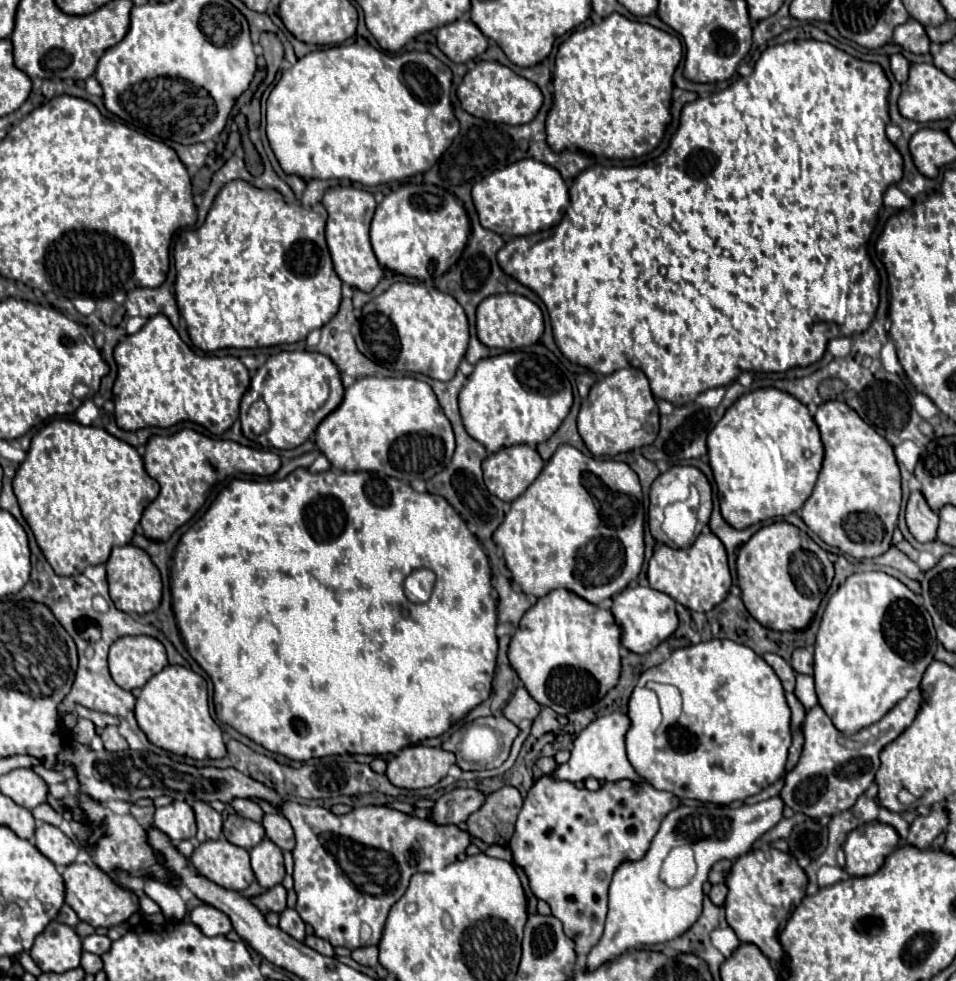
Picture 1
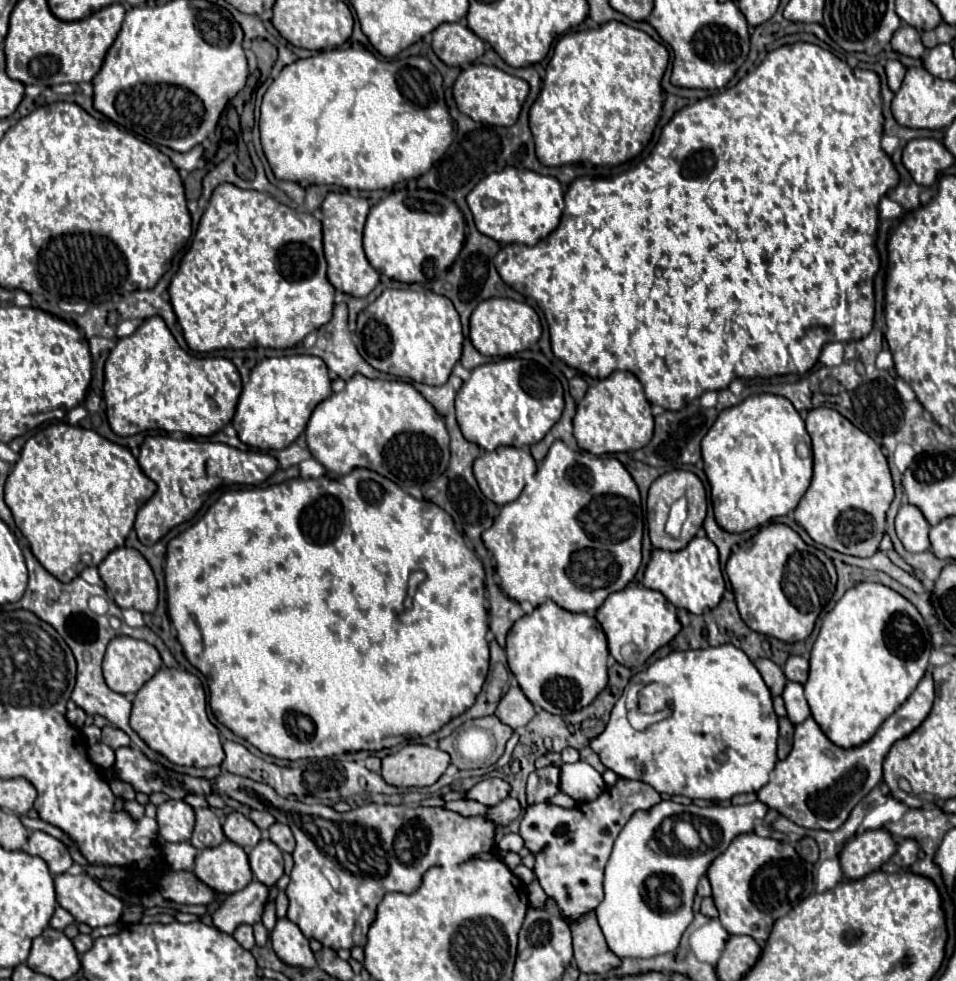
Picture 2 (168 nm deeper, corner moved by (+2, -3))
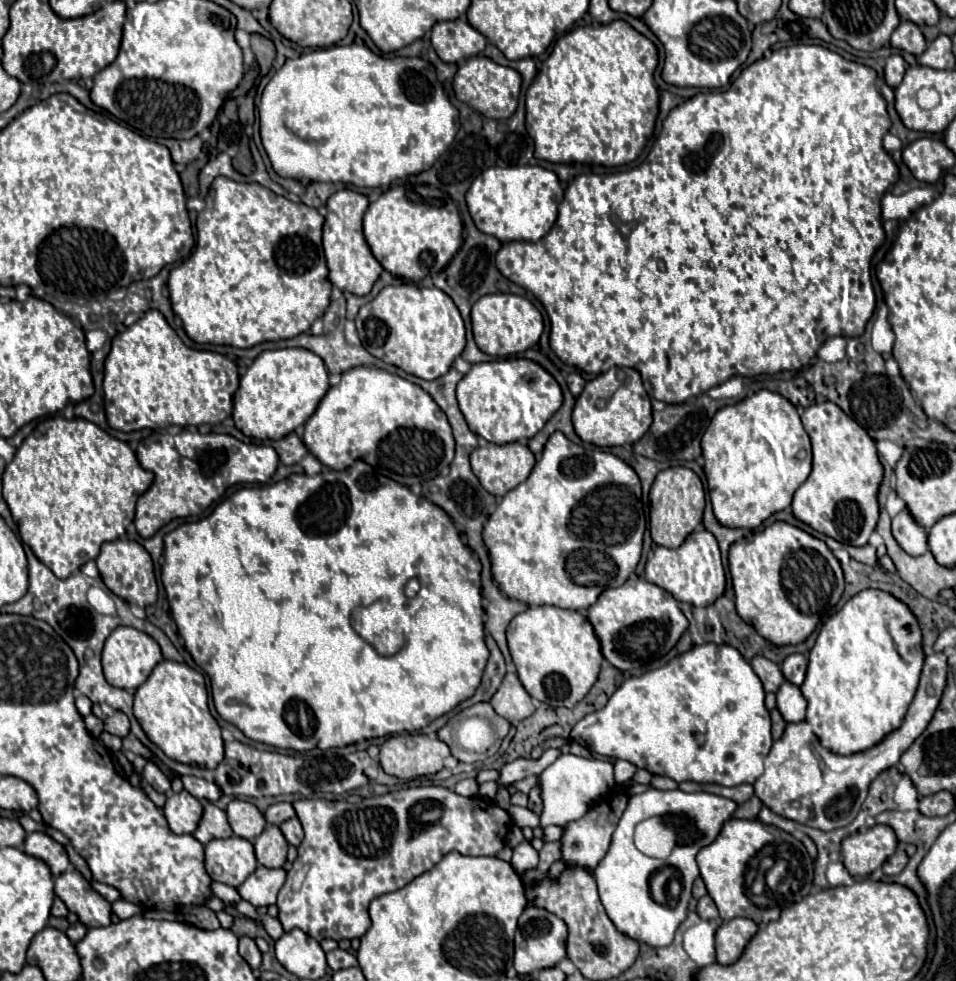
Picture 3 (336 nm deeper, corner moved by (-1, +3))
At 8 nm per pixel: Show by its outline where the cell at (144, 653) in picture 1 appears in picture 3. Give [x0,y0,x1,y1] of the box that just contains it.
[102,626,162,690]

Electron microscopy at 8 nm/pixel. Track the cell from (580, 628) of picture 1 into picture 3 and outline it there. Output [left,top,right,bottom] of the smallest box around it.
[506,606,602,708]

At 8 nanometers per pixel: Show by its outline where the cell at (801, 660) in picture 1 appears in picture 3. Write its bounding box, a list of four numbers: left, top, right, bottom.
[780,654,808,686]

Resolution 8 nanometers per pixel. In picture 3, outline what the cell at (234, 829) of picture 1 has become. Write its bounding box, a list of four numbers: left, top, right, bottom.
[226,800,266,840]

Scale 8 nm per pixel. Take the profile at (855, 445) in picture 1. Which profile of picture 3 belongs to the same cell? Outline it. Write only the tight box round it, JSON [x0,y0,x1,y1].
[794,402,884,546]

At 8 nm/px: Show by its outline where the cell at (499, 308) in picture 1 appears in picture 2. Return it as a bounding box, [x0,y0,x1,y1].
[471,298,541,356]

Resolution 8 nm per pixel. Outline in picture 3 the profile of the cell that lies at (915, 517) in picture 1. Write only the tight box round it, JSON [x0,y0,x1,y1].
[892,510,928,556]

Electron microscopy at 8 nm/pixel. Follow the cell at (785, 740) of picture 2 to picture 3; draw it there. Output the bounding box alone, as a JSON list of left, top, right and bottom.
[770,708,786,740]

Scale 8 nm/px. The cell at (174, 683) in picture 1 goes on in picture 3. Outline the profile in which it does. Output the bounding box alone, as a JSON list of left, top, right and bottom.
[134,660,224,768]

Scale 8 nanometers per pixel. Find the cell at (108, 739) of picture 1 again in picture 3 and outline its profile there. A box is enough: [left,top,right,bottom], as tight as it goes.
[104,712,130,738]

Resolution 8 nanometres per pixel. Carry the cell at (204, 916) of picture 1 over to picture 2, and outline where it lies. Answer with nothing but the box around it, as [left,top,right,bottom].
[213,880,267,934]

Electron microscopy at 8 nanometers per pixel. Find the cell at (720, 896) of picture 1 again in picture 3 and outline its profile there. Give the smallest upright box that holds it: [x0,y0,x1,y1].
[696,896,718,920]

